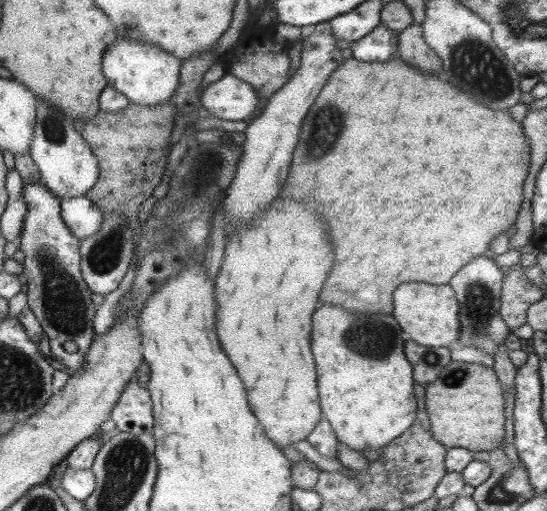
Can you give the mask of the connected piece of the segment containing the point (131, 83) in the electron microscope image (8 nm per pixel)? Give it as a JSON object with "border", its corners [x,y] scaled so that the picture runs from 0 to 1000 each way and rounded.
{"border":[[[210,72],[199,94],[188,102],[183,127],[196,166],[203,166],[241,202],[282,205],[311,198],[311,188],[325,166],[331,123],[331,117],[296,94],[283,94],[282,86]]]}

